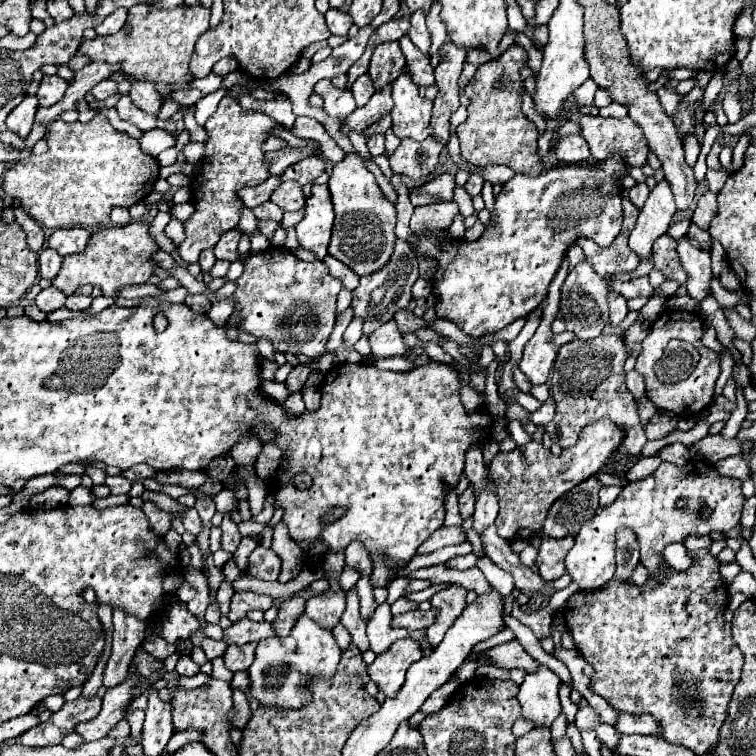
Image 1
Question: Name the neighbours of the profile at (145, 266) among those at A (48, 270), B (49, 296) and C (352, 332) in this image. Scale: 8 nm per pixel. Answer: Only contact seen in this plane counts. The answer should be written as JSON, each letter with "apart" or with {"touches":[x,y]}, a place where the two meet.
{"A":{"touches":[60,268]},"B":{"touches":[60,289]},"C":"apart"}

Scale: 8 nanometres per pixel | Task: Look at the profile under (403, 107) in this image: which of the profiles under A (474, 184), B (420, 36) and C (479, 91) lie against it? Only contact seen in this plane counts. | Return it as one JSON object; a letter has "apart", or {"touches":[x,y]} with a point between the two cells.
{"A":"apart","B":"apart","C":"apart"}

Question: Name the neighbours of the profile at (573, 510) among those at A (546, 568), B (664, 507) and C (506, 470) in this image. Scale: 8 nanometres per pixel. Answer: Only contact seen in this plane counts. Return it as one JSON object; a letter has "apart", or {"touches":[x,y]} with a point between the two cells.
{"A":{"touches":[560,537]},"B":{"touches":[587,522]},"C":{"touches":[562,495]}}

